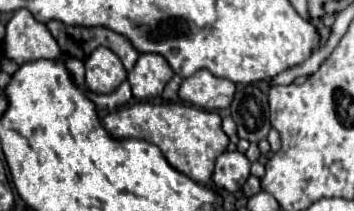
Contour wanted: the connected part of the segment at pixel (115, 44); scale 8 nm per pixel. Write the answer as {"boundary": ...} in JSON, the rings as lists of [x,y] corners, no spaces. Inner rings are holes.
{"boundary":[[[51,20],[51,22],[47,22],[47,30],[51,32],[51,36],[57,40],[59,48],[67,56],[77,58],[81,62],[85,62],[89,58],[89,54],[99,46],[113,50],[121,58],[127,72],[135,66],[135,62],[139,58],[139,52],[129,42],[129,38],[125,38],[109,28],[103,28],[103,26],[95,26],[95,28],[67,26],[67,24],[61,24],[59,20]]]}

